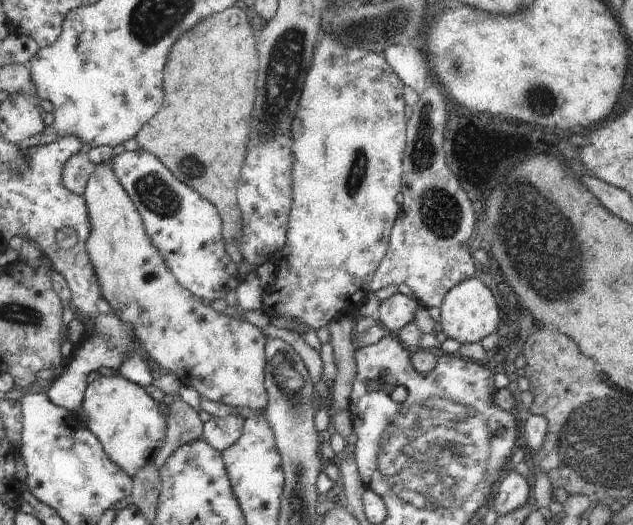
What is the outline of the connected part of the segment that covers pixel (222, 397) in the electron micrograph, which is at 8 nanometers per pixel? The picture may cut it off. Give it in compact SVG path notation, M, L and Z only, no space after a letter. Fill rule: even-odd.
M94 164L94 173L86 183L83 199L86 201L92 229L86 248L98 277L102 297L108 301L120 321L132 325L134 338L140 341L150 359L185 381L187 386L196 389L199 397L222 405L248 407L262 415L268 405L263 367L268 338L264 332L251 323L236 321L232 316L217 313L210 306L206 307L202 300L178 283L170 269L164 265L158 249L154 249L152 241L146 237L140 215L110 165Z

